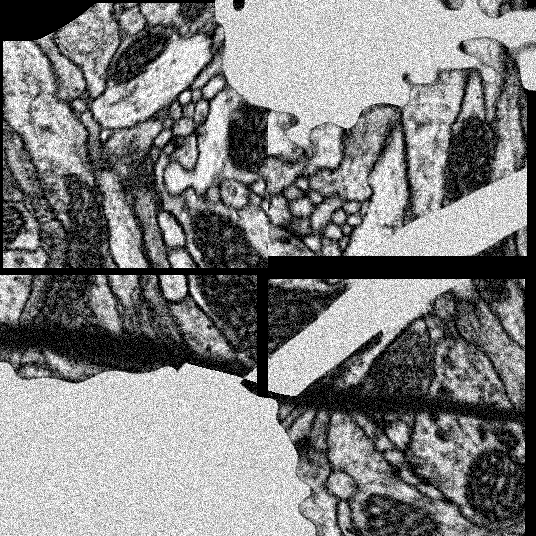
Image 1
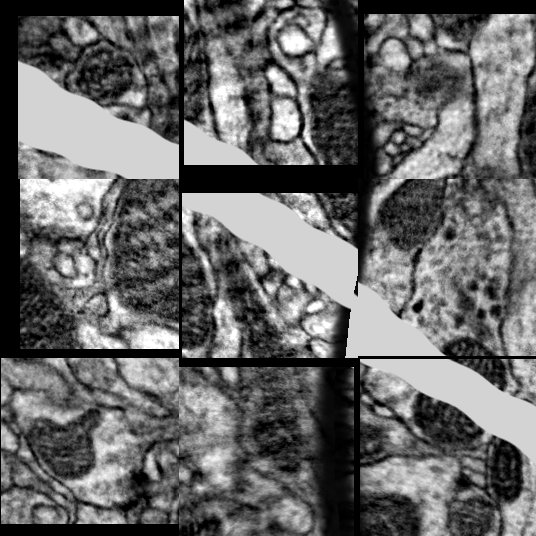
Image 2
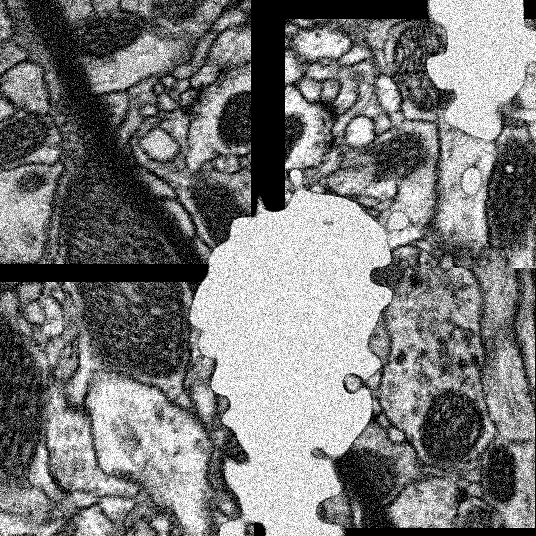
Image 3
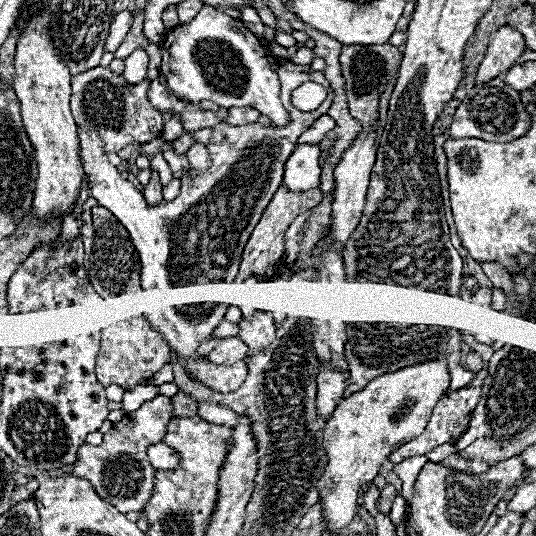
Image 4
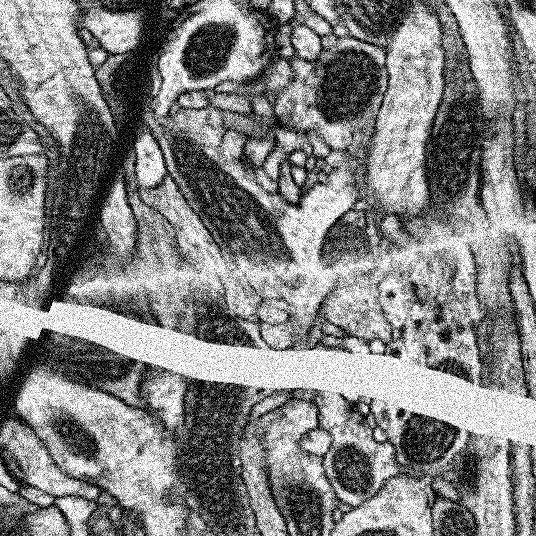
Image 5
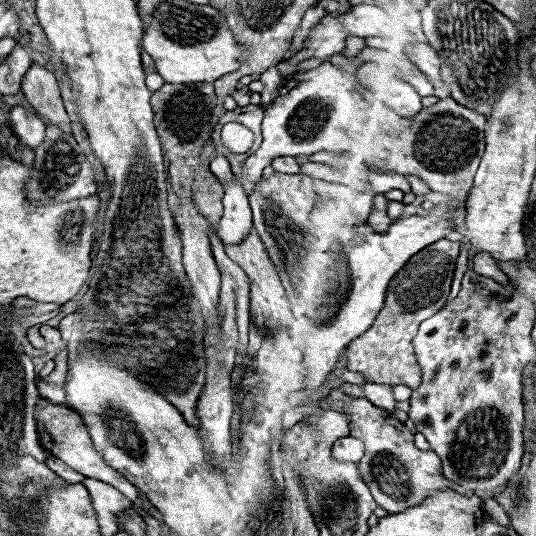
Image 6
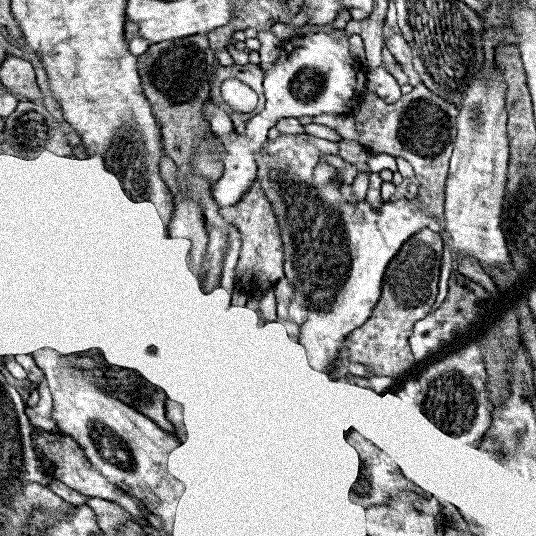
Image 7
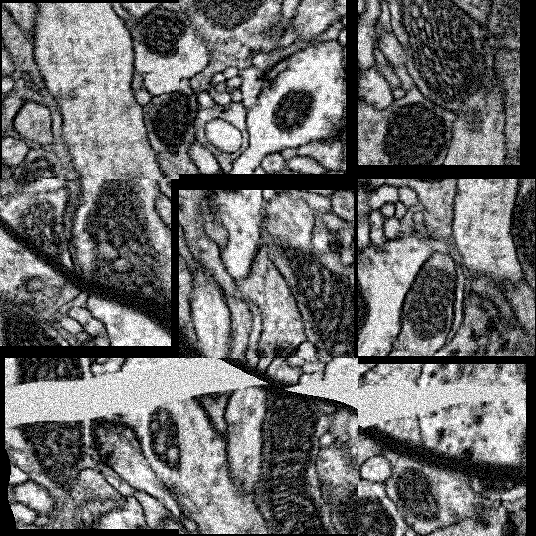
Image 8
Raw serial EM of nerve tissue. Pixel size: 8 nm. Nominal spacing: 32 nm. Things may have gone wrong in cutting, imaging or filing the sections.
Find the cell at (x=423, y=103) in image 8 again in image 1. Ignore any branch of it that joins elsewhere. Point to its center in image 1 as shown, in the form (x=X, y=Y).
(x=365, y=138)

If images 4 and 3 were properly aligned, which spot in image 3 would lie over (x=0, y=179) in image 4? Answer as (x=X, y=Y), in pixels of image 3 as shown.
(x=525, y=213)

